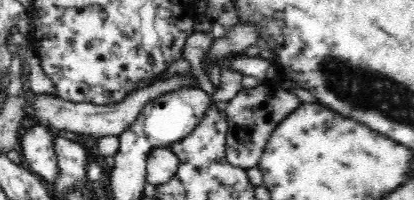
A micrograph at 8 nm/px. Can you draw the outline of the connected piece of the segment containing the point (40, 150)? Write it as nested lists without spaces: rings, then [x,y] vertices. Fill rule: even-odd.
[[[42,122],[25,132],[21,144],[23,165],[48,184],[54,184],[59,176],[53,145],[55,135],[55,131]]]

